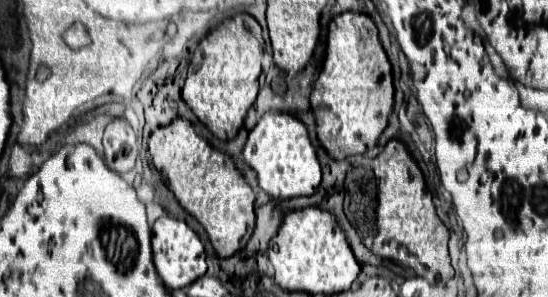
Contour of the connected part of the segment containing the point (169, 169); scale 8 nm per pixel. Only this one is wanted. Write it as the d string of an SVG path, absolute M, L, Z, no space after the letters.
M176 118L168 126L156 128L148 146L154 166L168 178L168 188L174 192L180 206L206 228L216 254L220 258L228 258L228 250L236 250L238 238L248 236L248 228L252 234L256 220L256 192L244 182L232 158L214 150L184 118Z

